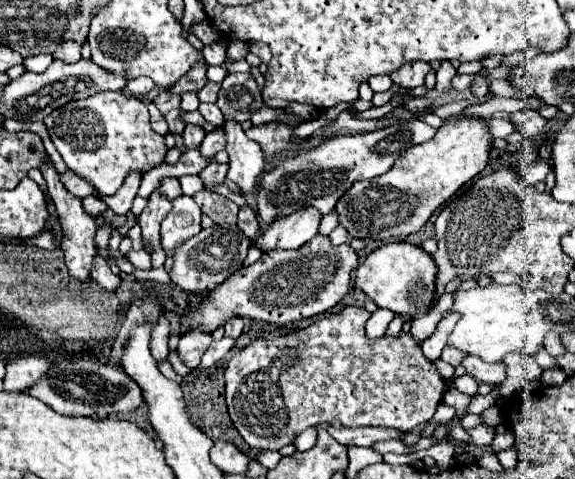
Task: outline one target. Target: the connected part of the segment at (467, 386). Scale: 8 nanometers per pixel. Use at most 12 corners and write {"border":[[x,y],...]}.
{"border":[[470,375],[454,379],[460,393],[474,397],[478,391],[476,379]]}

